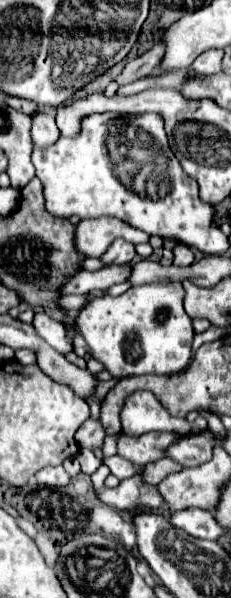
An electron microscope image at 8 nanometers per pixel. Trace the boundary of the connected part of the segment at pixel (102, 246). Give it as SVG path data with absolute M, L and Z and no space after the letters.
M112 216L82 220L76 226L76 248L88 258L100 258L116 238L124 238L132 244L148 242L146 232Z

